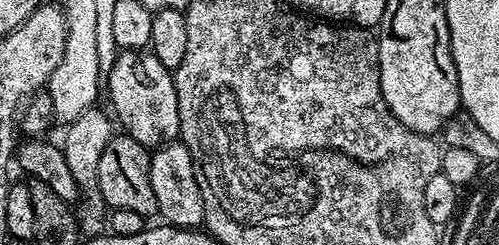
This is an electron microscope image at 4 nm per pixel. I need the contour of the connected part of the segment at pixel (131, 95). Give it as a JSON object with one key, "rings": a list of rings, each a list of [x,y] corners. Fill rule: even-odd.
{"rings":[[[152,50],[121,51],[110,66],[107,83],[108,80],[112,114],[124,134],[150,149],[163,147],[180,136],[179,105],[175,97],[173,72],[168,71]]]}

